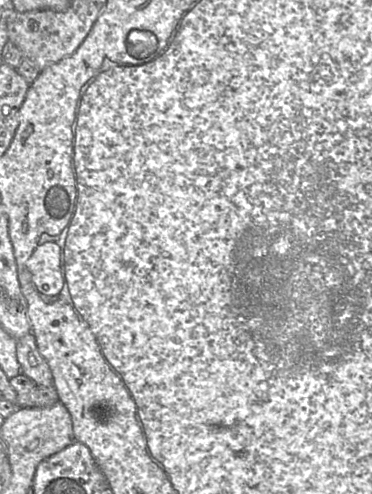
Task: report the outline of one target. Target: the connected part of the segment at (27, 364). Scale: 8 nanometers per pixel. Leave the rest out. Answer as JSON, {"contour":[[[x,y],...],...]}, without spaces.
{"contour":[[[32,332],[17,340],[17,358],[21,365],[21,373],[28,376],[37,385],[52,386],[52,371],[40,354],[36,338]]]}

